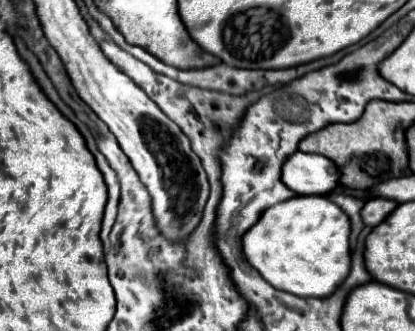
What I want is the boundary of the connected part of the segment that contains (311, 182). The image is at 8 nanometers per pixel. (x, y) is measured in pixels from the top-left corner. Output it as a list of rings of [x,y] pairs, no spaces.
[[[296,151],[282,165],[282,183],[298,195],[326,195],[338,177],[338,169],[324,155]]]

